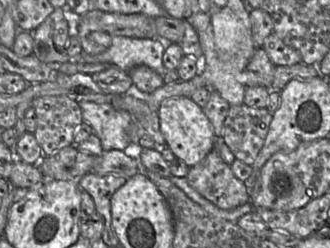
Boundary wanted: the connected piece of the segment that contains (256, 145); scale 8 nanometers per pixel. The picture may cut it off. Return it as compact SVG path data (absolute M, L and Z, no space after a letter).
M245 104L230 106L221 139L236 159L253 165L264 144L272 116L266 108Z

